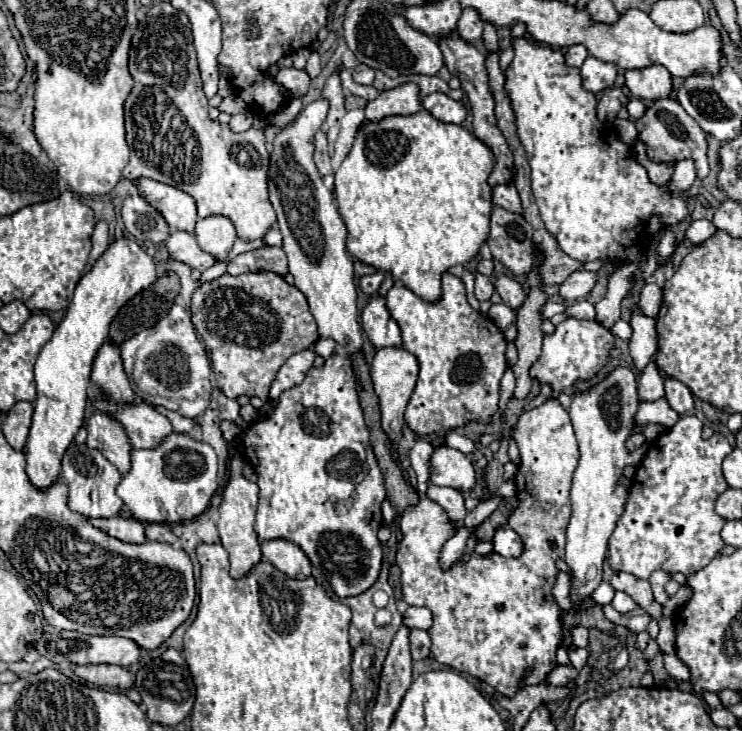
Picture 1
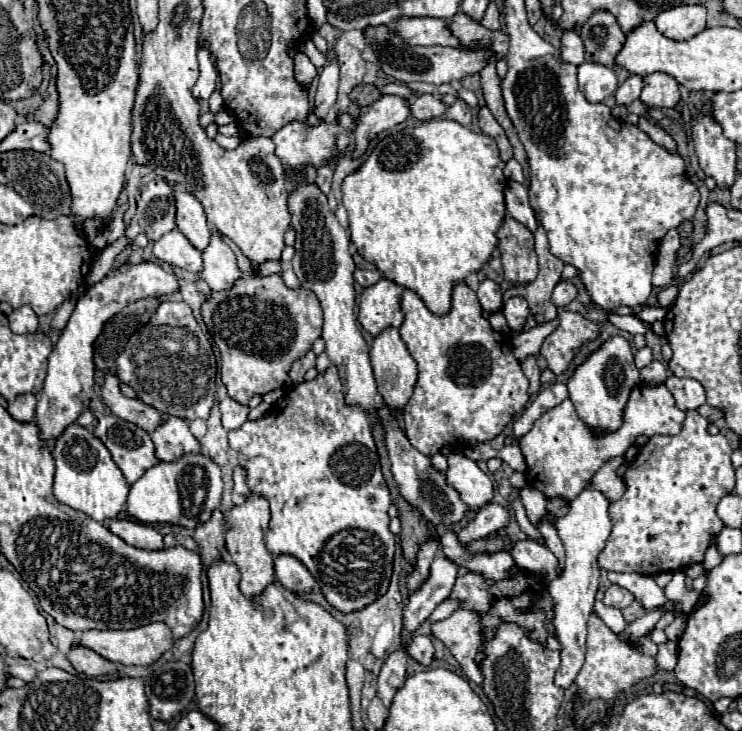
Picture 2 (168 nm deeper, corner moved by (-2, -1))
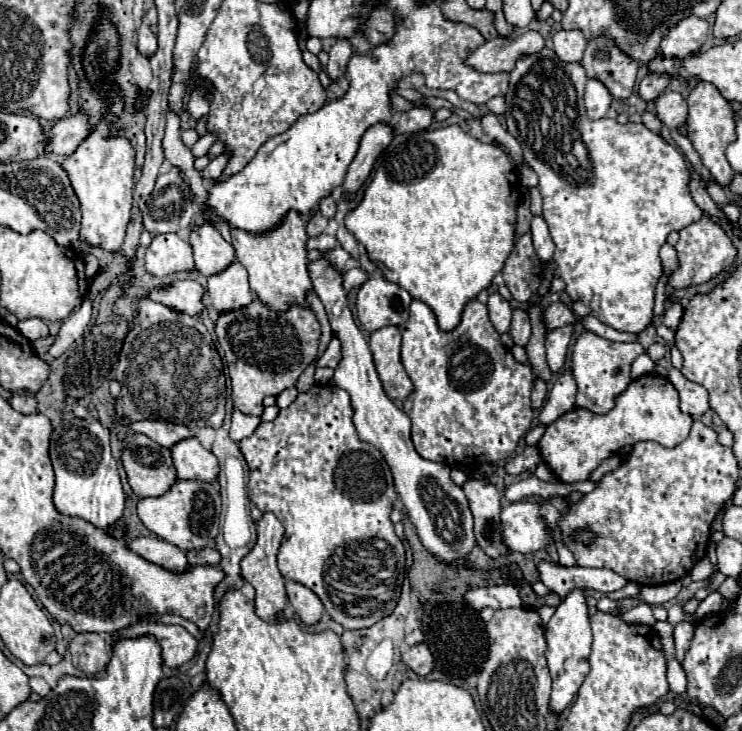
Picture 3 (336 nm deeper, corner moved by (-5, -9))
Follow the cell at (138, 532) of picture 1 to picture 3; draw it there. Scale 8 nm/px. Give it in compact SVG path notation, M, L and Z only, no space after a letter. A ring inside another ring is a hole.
M137 537L137 539L131 539L129 543L129 549L135 551L137 555L141 555L143 559L155 563L155 565L161 565L169 571L183 571L187 569L187 559L185 559L185 553L159 539L159 537Z

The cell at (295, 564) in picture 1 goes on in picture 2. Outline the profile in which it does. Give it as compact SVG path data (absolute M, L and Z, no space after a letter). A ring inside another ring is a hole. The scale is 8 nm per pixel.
M280 555L274 559L274 569L276 569L276 579L292 593L304 595L310 593L314 587L314 577L310 571L292 555Z

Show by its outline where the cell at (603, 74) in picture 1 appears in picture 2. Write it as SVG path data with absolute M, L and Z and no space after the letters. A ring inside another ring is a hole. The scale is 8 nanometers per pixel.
M598 63L578 65L578 83L580 83L580 91L590 103L602 103L610 95L614 95L618 87L616 73Z

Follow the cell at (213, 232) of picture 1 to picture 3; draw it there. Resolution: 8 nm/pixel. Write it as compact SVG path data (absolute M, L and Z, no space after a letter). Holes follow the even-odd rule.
M233 261L221 273L207 277L207 293L211 297L211 305L219 313L227 309L241 309L253 301L247 271L239 261Z

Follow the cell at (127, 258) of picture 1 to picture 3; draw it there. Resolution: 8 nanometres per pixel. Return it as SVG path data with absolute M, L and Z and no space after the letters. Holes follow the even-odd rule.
M183 279L183 281L173 281L169 285L163 285L163 287L153 287L145 293L145 297L157 303L163 303L175 311L197 315L203 309L203 303L201 303L203 293L205 289L199 283L191 279Z

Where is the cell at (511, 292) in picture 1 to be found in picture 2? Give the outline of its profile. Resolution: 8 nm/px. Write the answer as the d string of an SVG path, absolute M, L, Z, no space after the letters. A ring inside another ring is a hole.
M510 297L506 303L504 303L504 309L502 309L508 325L512 331L520 331L526 323L526 319L530 317L530 311L528 311L528 303L524 301L524 297Z

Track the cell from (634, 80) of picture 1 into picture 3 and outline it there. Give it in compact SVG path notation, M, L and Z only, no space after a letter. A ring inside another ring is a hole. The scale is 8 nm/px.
M665 91L655 99L655 111L669 129L681 127L687 119L687 101L681 97L681 93Z

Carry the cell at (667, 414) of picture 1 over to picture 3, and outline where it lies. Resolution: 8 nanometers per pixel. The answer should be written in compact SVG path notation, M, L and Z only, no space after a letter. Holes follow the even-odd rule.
M649 373L635 379L627 391L619 395L615 409L603 417L595 417L595 413L587 413L587 409L579 407L567 411L545 429L537 447L541 459L561 483L579 483L587 481L589 475L607 457L627 445L635 445L639 441L655 441L663 447L675 447L683 443L691 431L691 423L693 419L679 409L675 387L665 377Z

